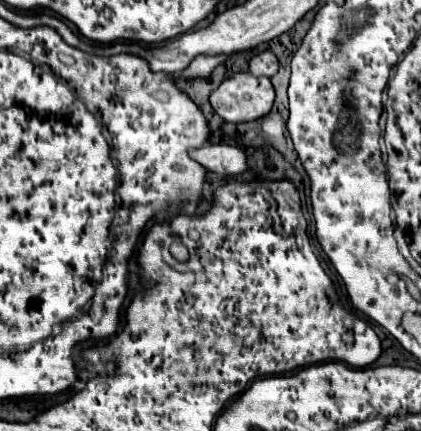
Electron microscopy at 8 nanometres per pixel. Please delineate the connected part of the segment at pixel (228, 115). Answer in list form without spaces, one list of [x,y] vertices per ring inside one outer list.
[[[240,72],[226,78],[212,94],[214,112],[226,122],[250,122],[266,116],[272,110],[274,88],[270,78]]]

